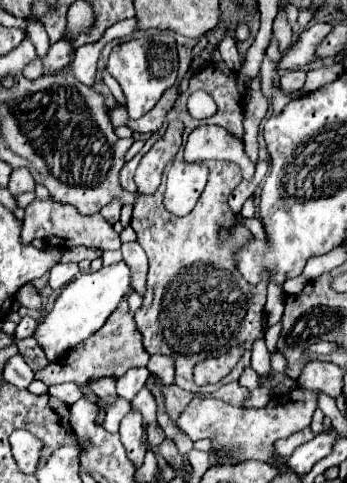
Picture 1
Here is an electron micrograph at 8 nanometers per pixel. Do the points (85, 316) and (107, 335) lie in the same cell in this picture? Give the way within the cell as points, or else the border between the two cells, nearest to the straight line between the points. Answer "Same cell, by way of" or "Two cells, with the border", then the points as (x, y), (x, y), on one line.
Two cells, with the border (78, 347), (102, 328), (106, 320), (109, 320), (110, 314), (113, 314), (117, 307)

